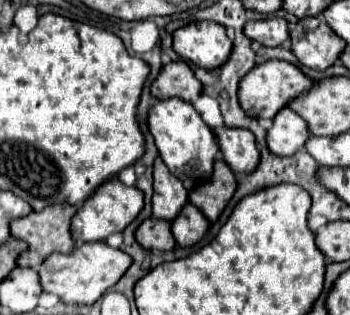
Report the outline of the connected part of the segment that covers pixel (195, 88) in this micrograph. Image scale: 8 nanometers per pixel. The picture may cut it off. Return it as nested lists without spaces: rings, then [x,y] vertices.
[[[179,60],[163,66],[161,74],[151,84],[151,94],[157,100],[181,98],[187,102],[195,102],[203,94],[203,84],[195,78],[191,66]]]

